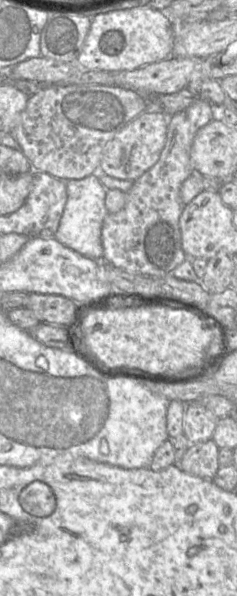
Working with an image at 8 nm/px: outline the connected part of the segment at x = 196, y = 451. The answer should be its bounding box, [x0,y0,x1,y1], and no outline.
[178,439,219,480]

